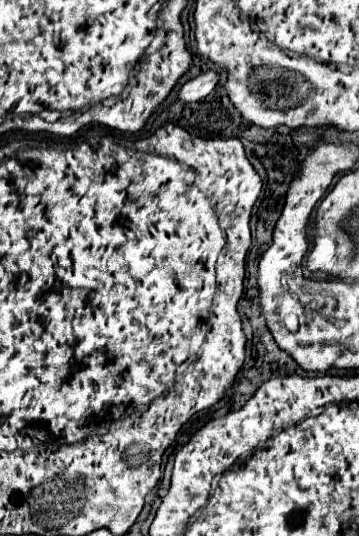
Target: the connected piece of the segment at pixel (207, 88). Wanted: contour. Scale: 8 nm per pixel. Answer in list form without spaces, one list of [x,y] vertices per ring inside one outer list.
[[[213,70],[205,72],[205,74],[199,74],[199,76],[191,78],[187,84],[181,86],[179,100],[183,100],[183,102],[199,102],[199,100],[203,100],[205,96],[209,96],[215,90],[217,82],[219,82],[219,74],[213,72]]]

